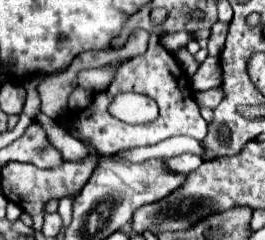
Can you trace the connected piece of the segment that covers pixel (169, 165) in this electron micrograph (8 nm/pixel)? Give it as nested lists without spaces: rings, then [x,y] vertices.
[[[187,153],[177,157],[165,158],[164,162],[167,172],[175,172],[175,174],[181,174],[181,176],[187,176],[189,172],[193,172],[197,166],[200,166],[203,160],[197,155]]]

